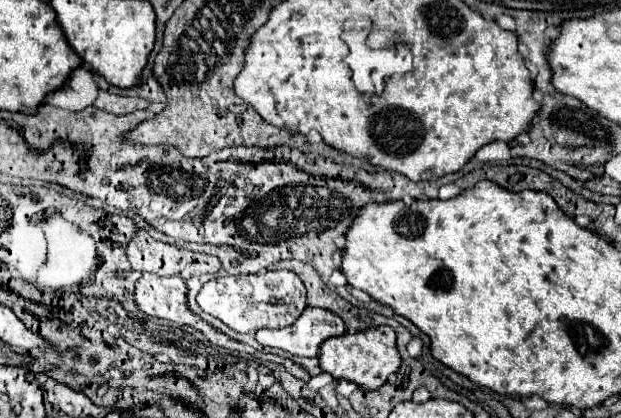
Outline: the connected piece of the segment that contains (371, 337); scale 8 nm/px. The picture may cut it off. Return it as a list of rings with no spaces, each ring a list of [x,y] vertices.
[[[379,326],[379,328],[361,330],[355,334],[347,332],[343,336],[327,338],[321,344],[319,364],[323,372],[329,372],[335,378],[351,380],[365,390],[377,390],[387,382],[389,374],[397,372],[401,366],[401,356],[395,346],[395,332],[391,326]]]

